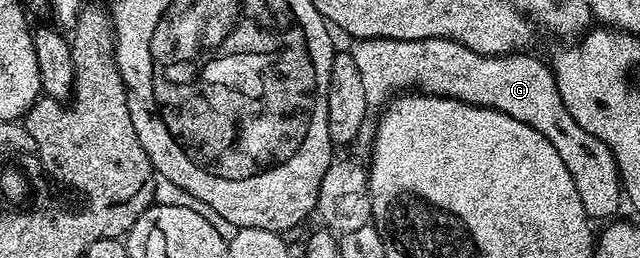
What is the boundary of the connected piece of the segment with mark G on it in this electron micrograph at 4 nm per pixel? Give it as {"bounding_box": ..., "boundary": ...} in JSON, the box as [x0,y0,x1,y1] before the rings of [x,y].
{"bounding_box":[351,39,623,220],"boundary":[[[362,39],[352,45],[351,54],[355,65],[359,65],[363,93],[367,93],[370,108],[388,104],[398,93],[414,91],[445,95],[472,107],[490,107],[499,113],[507,113],[507,117],[515,117],[515,121],[539,129],[539,133],[555,145],[559,157],[563,157],[567,165],[567,173],[571,173],[575,181],[575,189],[579,189],[579,201],[583,201],[583,209],[590,220],[612,220],[621,203],[623,207],[617,162],[599,137],[591,137],[591,133],[583,130],[571,113],[567,113],[563,97],[559,97],[553,68],[546,60],[544,63],[533,55],[525,55],[529,53],[480,55],[454,39]]]}

